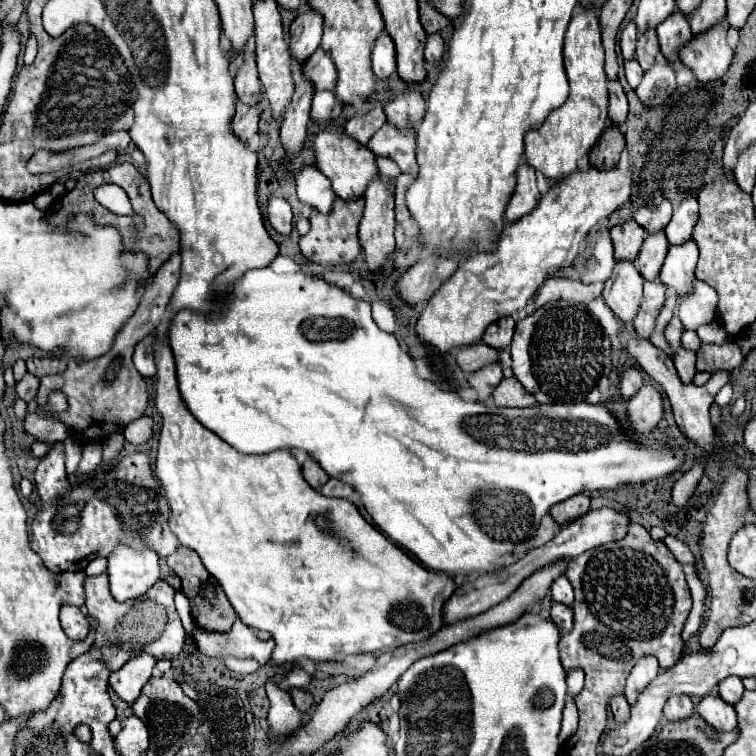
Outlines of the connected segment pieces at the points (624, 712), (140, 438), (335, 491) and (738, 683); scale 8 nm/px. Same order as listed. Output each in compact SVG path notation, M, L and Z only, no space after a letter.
M616 696L610 702L610 708L612 708L616 724L622 724L622 722L626 722L626 718L630 718L630 706L628 706L628 702L626 702L624 696Z
M144 416L144 418L138 418L134 420L132 424L128 424L124 428L124 438L126 442L138 446L138 444L144 444L150 436L152 436L152 418L150 416Z
M330 478L330 480L322 486L320 494L328 496L328 498L346 498L346 500L350 500L350 502L354 502L354 504L360 504L358 492L356 492L352 486L344 484L344 482L336 480L336 478Z
M724 678L718 684L718 696L728 704L736 704L742 698L742 692L744 692L744 686L740 678Z

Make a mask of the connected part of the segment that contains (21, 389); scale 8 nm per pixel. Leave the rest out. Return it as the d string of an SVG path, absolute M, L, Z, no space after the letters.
M26 374L18 384L16 384L16 394L18 398L22 398L24 402L30 402L36 398L36 392L38 392L38 378L32 376L32 374Z

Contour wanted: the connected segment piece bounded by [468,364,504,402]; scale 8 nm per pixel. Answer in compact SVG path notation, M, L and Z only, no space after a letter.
M490 364L490 366L486 366L486 368L478 370L478 372L472 372L472 374L468 376L468 382L470 382L470 386L478 392L480 402L488 402L488 400L492 398L494 386L498 386L498 382L500 382L502 378L504 378L504 376L502 376L500 364Z

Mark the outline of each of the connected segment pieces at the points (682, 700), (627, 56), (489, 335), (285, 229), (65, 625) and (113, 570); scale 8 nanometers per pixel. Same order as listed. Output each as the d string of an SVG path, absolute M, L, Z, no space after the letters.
M672 696L664 706L664 718L668 722L680 722L694 714L694 704L688 696Z
M630 22L630 24L622 30L622 36L620 36L620 52L622 52L622 58L624 58L624 60L632 60L632 58L634 58L636 38L638 38L636 26L634 26L634 22Z
M502 318L494 324L490 324L486 328L486 334L484 334L484 344L496 348L496 350L502 350L502 348L508 348L510 342L512 342L512 334L514 334L514 320L512 318Z
M270 196L268 204L266 204L266 214L268 214L268 222L272 224L272 228L280 234L290 234L292 230L292 210L290 204L280 198L280 196Z
M62 604L60 624L62 624L62 630L66 632L66 636L70 636L72 640L84 640L88 634L88 622L76 606Z
M118 546L108 556L110 594L116 602L144 596L160 580L158 554L152 550L132 550Z

